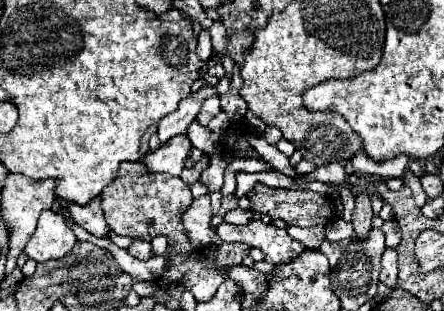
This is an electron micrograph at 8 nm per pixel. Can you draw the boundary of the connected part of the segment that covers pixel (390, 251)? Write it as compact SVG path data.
M386 247L382 255L382 271L380 271L380 281L396 289L396 275L398 275L398 253L394 247Z

